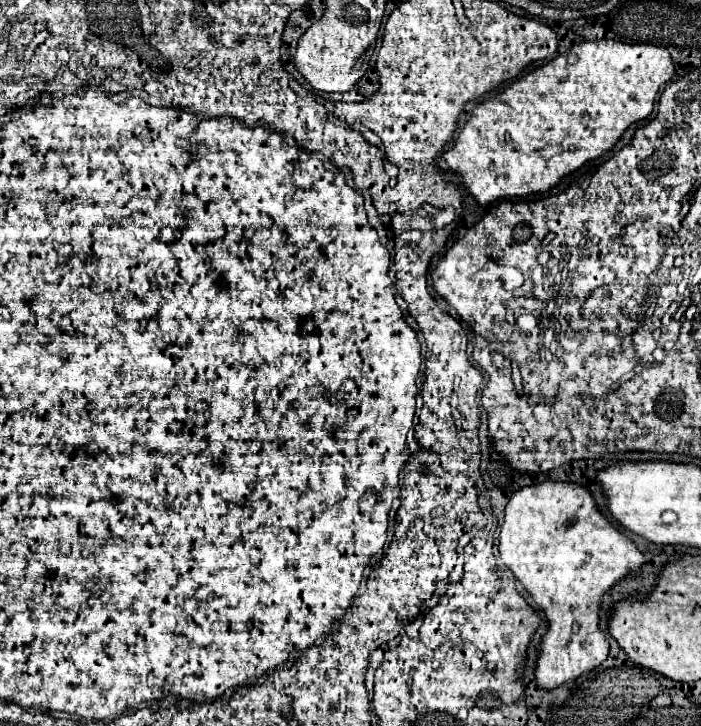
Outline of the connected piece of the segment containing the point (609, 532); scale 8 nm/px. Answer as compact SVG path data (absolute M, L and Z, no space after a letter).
M542 482L520 488L508 500L504 510L504 524L500 528L500 558L528 590L534 602L544 610L550 626L542 638L538 652L536 682L542 688L558 688L564 682L576 680L584 672L598 668L608 656L608 640L600 630L600 606L602 596L630 572L638 572L644 564L644 554L636 544L622 534L610 520L598 510L592 494L578 482Z

